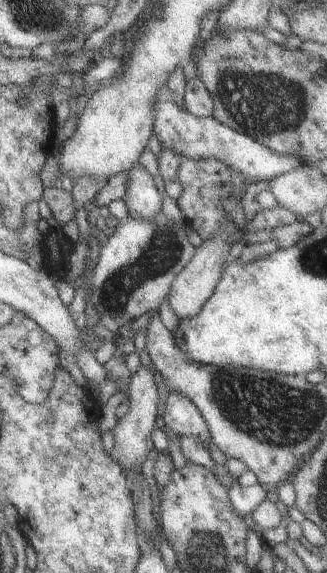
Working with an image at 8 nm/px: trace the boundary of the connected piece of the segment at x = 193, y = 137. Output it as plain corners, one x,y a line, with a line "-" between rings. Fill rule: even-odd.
160,97
156,102
154,115
154,134
157,134
163,147
172,148
183,157
191,159
213,159
223,162
225,166
231,165
244,174
245,179
258,183
263,180
269,182
277,174
293,172
303,167
303,162
293,156
281,156
271,152
269,148
259,144
249,135
237,133
231,128
221,125
212,117
195,117
185,110
180,110
175,102
168,97

